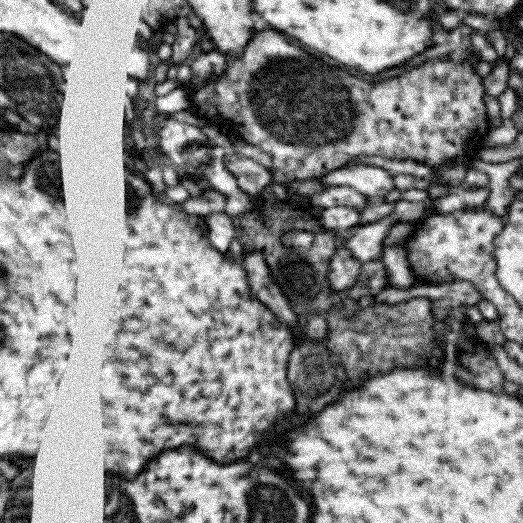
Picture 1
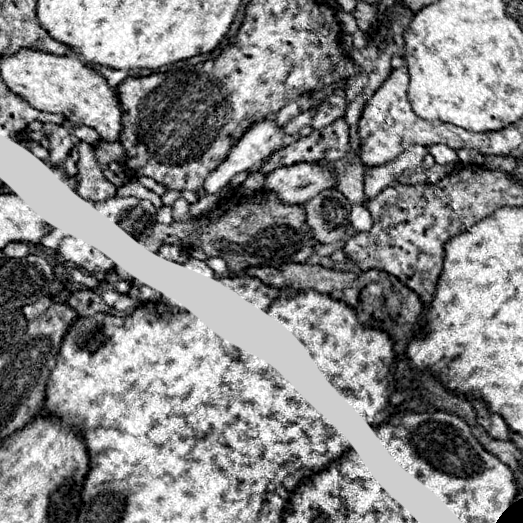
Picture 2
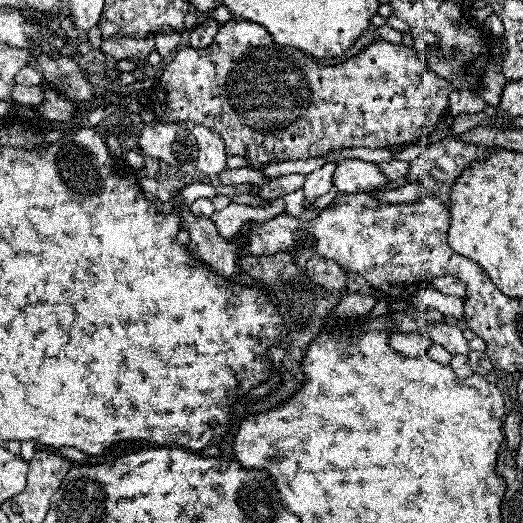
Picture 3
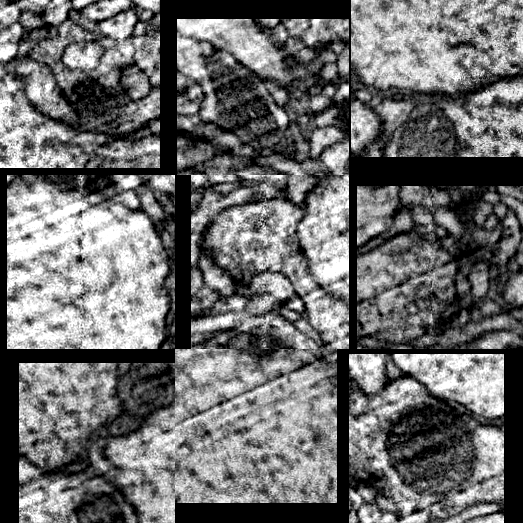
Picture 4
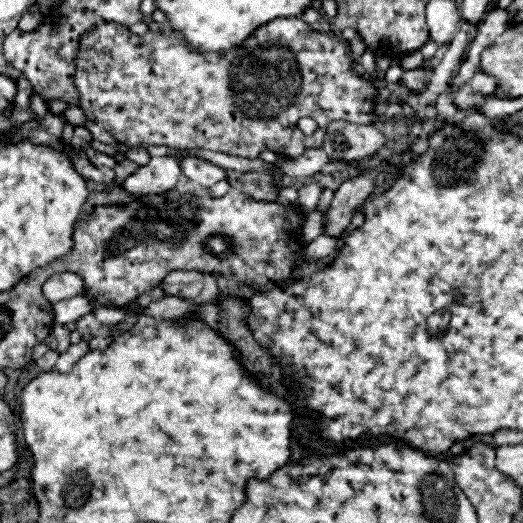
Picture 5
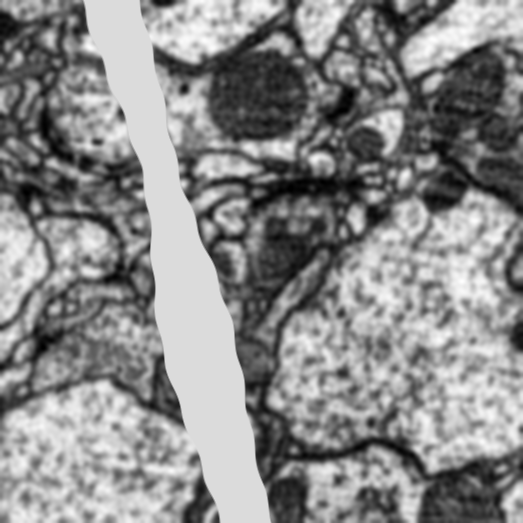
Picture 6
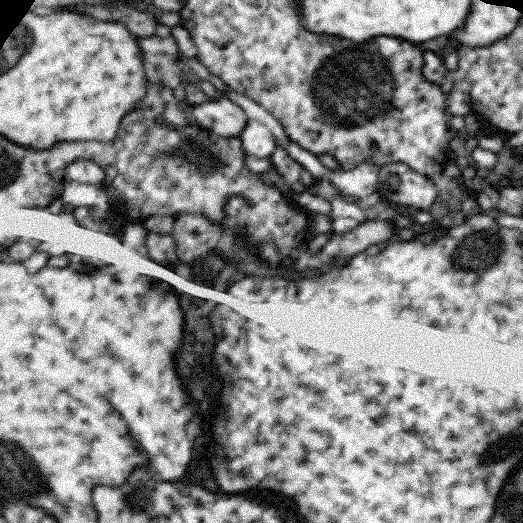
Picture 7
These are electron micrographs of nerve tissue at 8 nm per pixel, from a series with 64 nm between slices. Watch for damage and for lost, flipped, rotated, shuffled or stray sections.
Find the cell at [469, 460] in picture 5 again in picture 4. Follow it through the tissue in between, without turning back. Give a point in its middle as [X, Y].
[393, 113]

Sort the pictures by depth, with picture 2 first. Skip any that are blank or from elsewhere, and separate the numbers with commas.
2, 6, 1, 4, 3, 7, 5

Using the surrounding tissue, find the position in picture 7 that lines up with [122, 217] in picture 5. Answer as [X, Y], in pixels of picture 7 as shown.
[168, 134]

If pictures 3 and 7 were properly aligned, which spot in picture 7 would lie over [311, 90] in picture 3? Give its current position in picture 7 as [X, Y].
[309, 67]

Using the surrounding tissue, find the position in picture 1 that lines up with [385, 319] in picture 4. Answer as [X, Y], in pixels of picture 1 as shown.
[412, 140]

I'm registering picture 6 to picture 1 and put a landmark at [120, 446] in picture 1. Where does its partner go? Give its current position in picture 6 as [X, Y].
[441, 437]

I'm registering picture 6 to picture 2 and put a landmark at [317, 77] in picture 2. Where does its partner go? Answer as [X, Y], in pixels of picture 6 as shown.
[106, 171]

